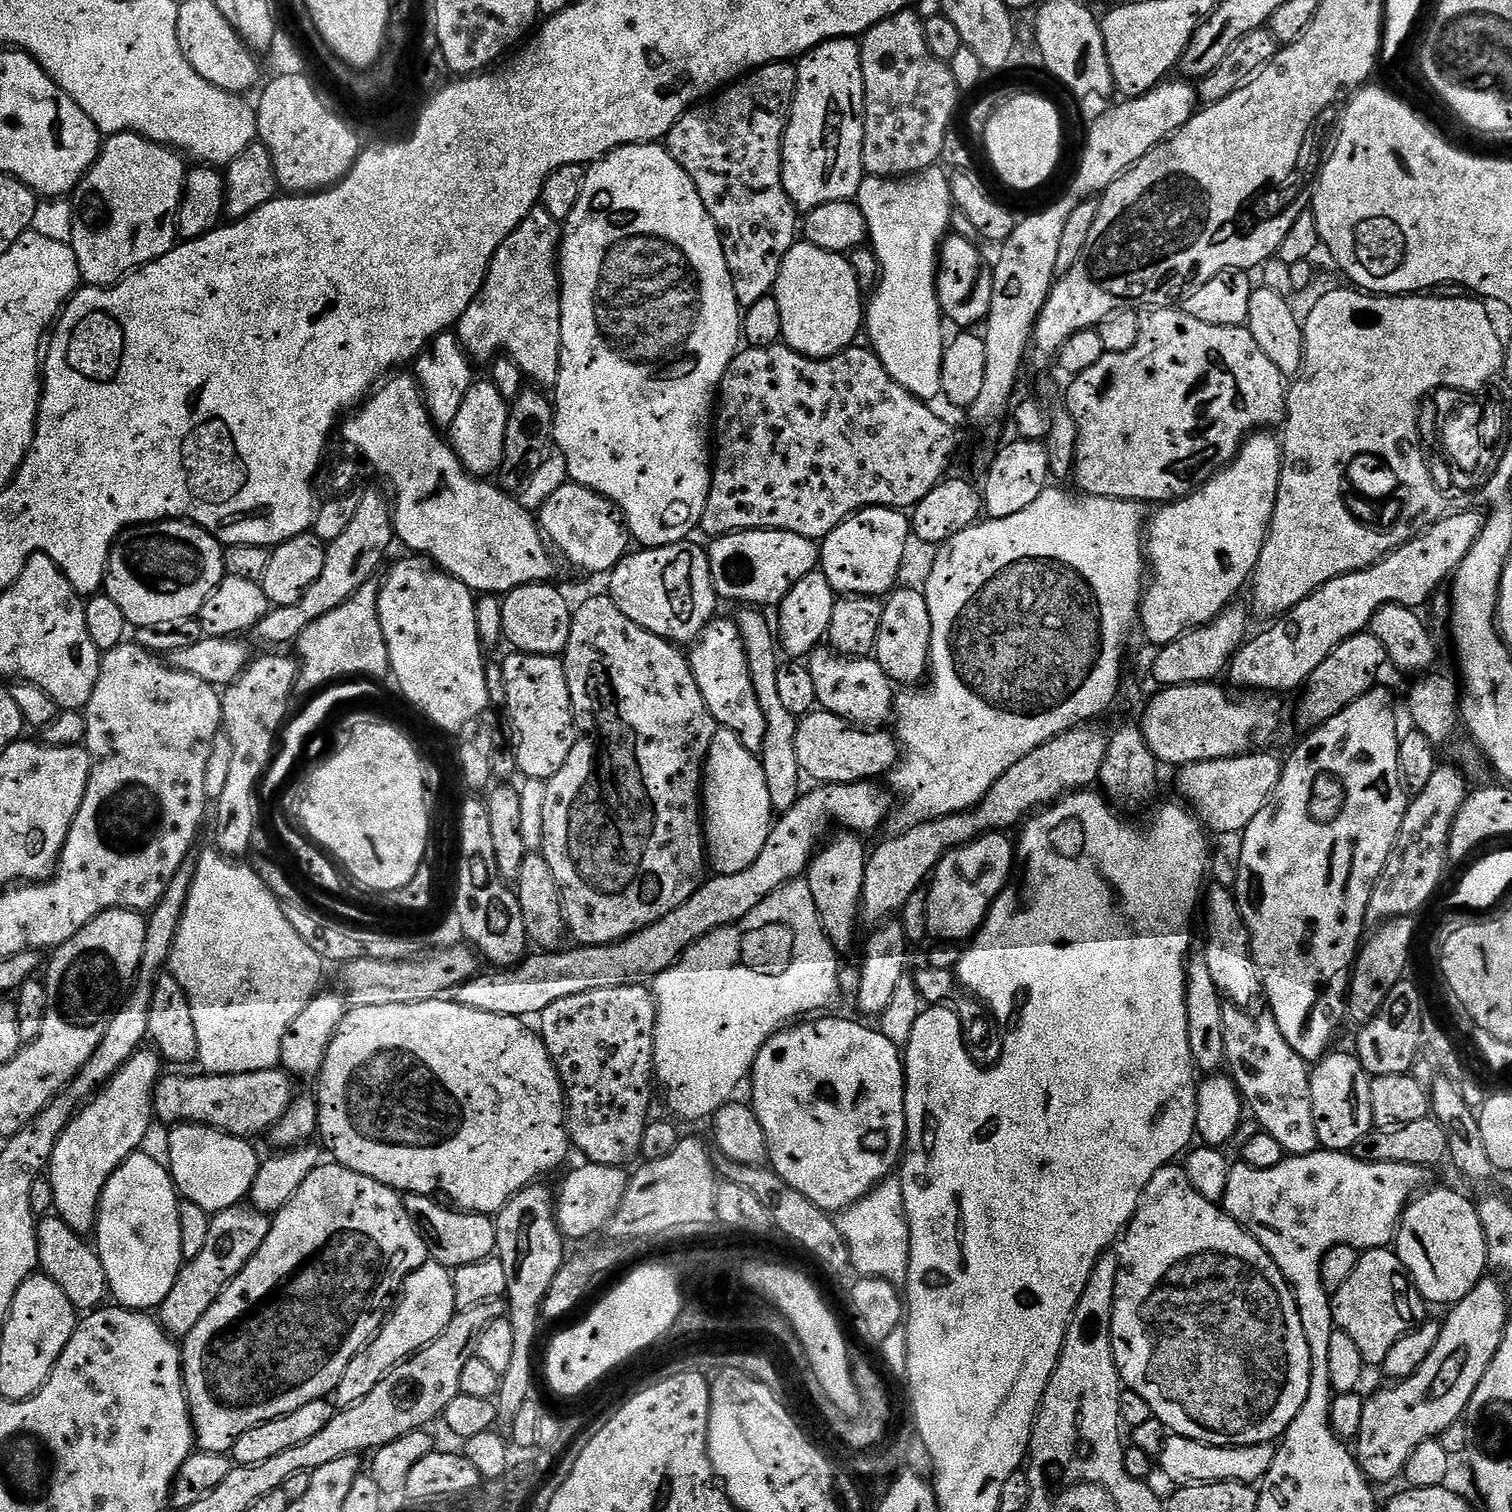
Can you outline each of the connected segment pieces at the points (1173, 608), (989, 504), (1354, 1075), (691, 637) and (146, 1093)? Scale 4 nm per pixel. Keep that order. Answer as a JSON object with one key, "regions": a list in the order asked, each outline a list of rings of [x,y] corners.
{"regions":[[[[1253,431],[1234,459],[1201,488],[1151,513],[1146,524],[1146,560],[1152,563],[1152,581],[1147,581],[1138,607],[1144,636],[1155,646],[1174,642],[1183,632],[1215,620],[1256,571],[1280,485],[1282,444],[1272,434]]],[[[1012,438],[1005,448],[1001,447],[997,451],[987,468],[988,473],[982,483],[983,515],[990,520],[1010,518],[1010,514],[1026,510],[1026,506],[1030,506],[1030,502],[1034,502],[1034,498],[1038,498],[1038,494],[1042,494],[1050,484],[1048,451],[1044,449],[1043,443],[1034,440]]],[[[1332,1050],[1319,1061],[1310,1072],[1310,1106],[1314,1106],[1314,1130],[1318,1130],[1320,1148],[1330,1152],[1351,1153],[1354,1142],[1362,1138],[1362,1134],[1373,1131],[1372,1115],[1370,1114],[1370,1076],[1362,1066],[1356,1054],[1351,1051],[1336,1052]]],[[[687,539],[661,548],[629,551],[607,577],[607,595],[630,622],[677,646],[688,646],[699,640],[702,630],[717,615],[718,597],[707,551],[692,543]]],[[[141,1050],[135,1052],[110,1078],[108,1083],[87,1101],[72,1117],[72,1121],[62,1130],[62,1138],[58,1138],[58,1146],[54,1146],[54,1154],[46,1169],[46,1178],[54,1190],[52,1207],[55,1215],[70,1226],[70,1230],[88,1234],[96,1227],[96,1213],[100,1211],[100,1195],[106,1182],[126,1162],[133,1152],[141,1151],[144,1139],[148,1136],[148,1127],[154,1124],[154,1093],[162,1075],[162,1060],[155,1051]]]]}

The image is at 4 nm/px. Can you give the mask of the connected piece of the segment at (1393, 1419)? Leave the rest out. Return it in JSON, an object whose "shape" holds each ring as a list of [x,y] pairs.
{"shape":[[[1485,1278],[1478,1281],[1474,1290],[1466,1294],[1466,1298],[1462,1298],[1447,1309],[1448,1317],[1440,1324],[1440,1337],[1438,1342],[1434,1342],[1434,1350],[1430,1350],[1426,1362],[1418,1366],[1413,1376],[1388,1386],[1392,1388],[1384,1388],[1381,1392],[1374,1393],[1372,1400],[1371,1396],[1365,1399],[1362,1424],[1354,1438],[1354,1455],[1369,1481],[1379,1485],[1378,1483],[1384,1484],[1395,1476],[1397,1479],[1403,1473],[1410,1454],[1422,1442],[1443,1437],[1443,1432],[1447,1428],[1454,1427],[1456,1419],[1459,1416],[1461,1419],[1467,1413],[1470,1398],[1474,1390],[1478,1390],[1478,1382],[1482,1382],[1494,1354],[1498,1354],[1498,1346],[1502,1342],[1506,1322],[1510,1319],[1508,1296],[1504,1293],[1505,1285],[1499,1279],[1496,1280]]]}

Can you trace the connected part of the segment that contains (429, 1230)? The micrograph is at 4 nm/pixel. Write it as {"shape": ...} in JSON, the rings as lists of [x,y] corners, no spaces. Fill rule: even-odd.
{"shape":[[[408,1194],[403,1197],[404,1208],[410,1214],[414,1226],[426,1242],[431,1263],[455,1270],[470,1266],[470,1262],[482,1262],[496,1250],[496,1221],[483,1212],[466,1212],[455,1207],[443,1208],[439,1199],[432,1196]]]}

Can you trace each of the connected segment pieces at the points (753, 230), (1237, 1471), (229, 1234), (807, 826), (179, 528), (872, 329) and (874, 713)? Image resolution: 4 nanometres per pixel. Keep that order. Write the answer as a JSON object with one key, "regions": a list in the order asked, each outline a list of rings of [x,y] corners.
{"regions":[[[[777,62],[774,64],[763,64],[761,68],[751,69],[747,74],[727,85],[723,90],[717,91],[711,98],[705,99],[699,104],[693,104],[687,112],[684,112],[678,118],[678,122],[674,122],[674,126],[668,131],[666,137],[668,152],[674,158],[674,162],[678,162],[678,166],[682,166],[682,170],[686,170],[686,174],[690,174],[698,194],[710,214],[710,218],[714,218],[714,226],[720,231],[720,241],[726,254],[726,266],[732,275],[734,294],[736,295],[736,300],[740,303],[741,309],[754,306],[754,302],[773,295],[776,279],[778,278],[778,270],[782,266],[782,258],[786,258],[786,254],[798,240],[798,209],[784,189],[784,132],[788,129],[788,112],[792,108],[792,99],[795,93],[795,63]]],[[[1175,1434],[1169,1435],[1164,1441],[1164,1449],[1161,1450],[1158,1457],[1158,1468],[1165,1472],[1170,1479],[1173,1480],[1173,1485],[1187,1486],[1190,1484],[1214,1484],[1216,1482],[1238,1482],[1239,1484],[1251,1484],[1255,1485],[1257,1482],[1263,1481],[1265,1474],[1270,1470],[1270,1466],[1274,1462],[1276,1457],[1276,1448],[1272,1444],[1255,1444],[1254,1446],[1242,1446],[1241,1448],[1231,1448],[1230,1446],[1210,1446],[1206,1442],[1198,1442],[1197,1440],[1191,1440],[1185,1436],[1177,1436]]],[[[237,1206],[215,1213],[210,1222],[206,1246],[202,1246],[202,1254],[181,1267],[170,1294],[166,1294],[160,1303],[158,1319],[164,1325],[164,1331],[173,1338],[188,1336],[190,1330],[198,1326],[198,1318],[210,1310],[212,1303],[224,1293],[224,1288],[244,1269],[244,1264],[250,1262],[262,1242],[266,1242],[266,1234],[270,1234],[271,1229],[269,1213],[251,1206]]],[[[872,782],[812,786],[773,823],[766,846],[762,846],[762,854],[758,854],[746,870],[705,879],[699,890],[682,902],[682,906],[670,910],[670,914],[658,922],[624,940],[617,940],[614,944],[572,946],[569,952],[540,950],[535,953],[537,956],[525,955],[513,967],[481,971],[466,983],[459,984],[454,990],[454,998],[462,1006],[470,1006],[470,1010],[486,1010],[486,1014],[536,1018],[546,1010],[546,1006],[554,1006],[558,998],[586,994],[590,990],[621,988],[623,984],[643,981],[643,976],[655,978],[659,972],[665,972],[676,963],[694,941],[701,940],[716,928],[737,924],[770,894],[801,879],[807,873],[808,863],[818,845],[829,835],[828,827],[832,823],[841,824],[841,829],[857,834],[870,831],[888,808],[883,790],[876,786]]],[[[160,520],[157,524],[142,524],[135,528],[125,528],[120,537],[112,544],[112,549],[108,555],[108,565],[104,571],[103,595],[111,598],[122,609],[122,614],[126,614],[129,625],[133,629],[142,626],[155,626],[157,622],[167,622],[167,620],[177,618],[199,617],[202,602],[206,602],[206,598],[210,598],[212,591],[224,580],[224,549],[225,545],[221,544],[216,537],[211,536],[205,528],[198,527],[191,520]]],[[[940,166],[924,168],[920,172],[913,172],[911,176],[899,178],[865,175],[854,201],[862,210],[862,218],[866,218],[870,247],[876,261],[880,263],[878,283],[871,293],[872,301],[869,299],[866,304],[867,343],[879,356],[882,366],[886,366],[886,374],[890,374],[890,378],[894,378],[898,386],[910,390],[910,394],[925,402],[932,402],[935,396],[939,397],[942,386],[946,324],[941,317],[940,303],[936,297],[936,274],[940,246],[945,236],[949,235],[954,209],[949,179],[949,173]]],[[[821,646],[807,657],[806,660],[810,674],[814,678],[814,690],[816,691],[816,703],[825,712],[838,714],[851,724],[863,726],[869,730],[881,727],[884,719],[891,717],[894,712],[894,685],[882,670],[882,666],[874,658],[849,658],[841,656],[839,652],[833,652],[831,647]]]]}

